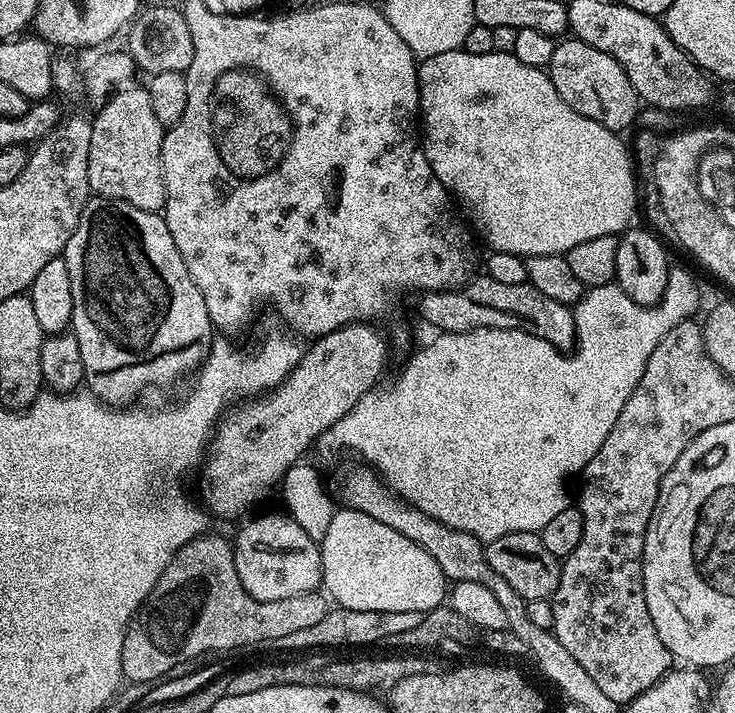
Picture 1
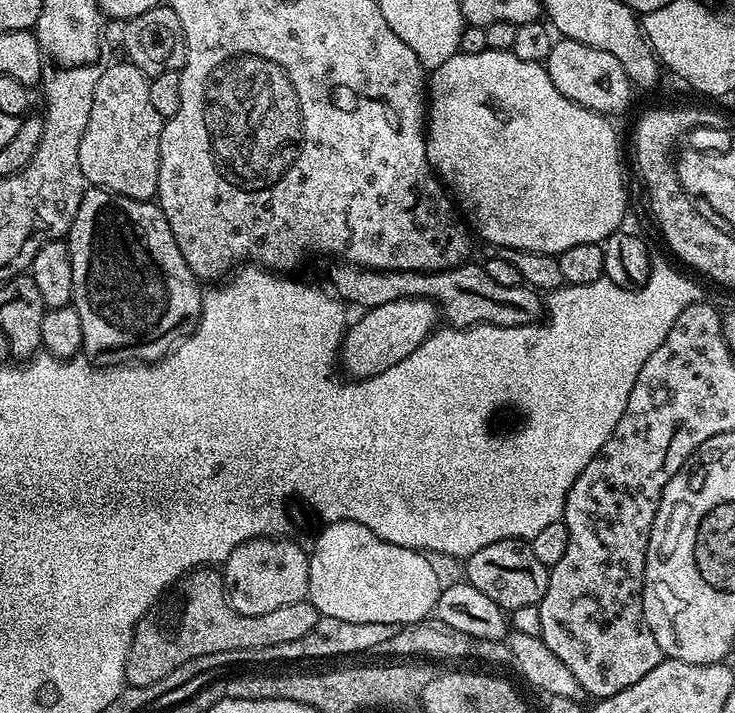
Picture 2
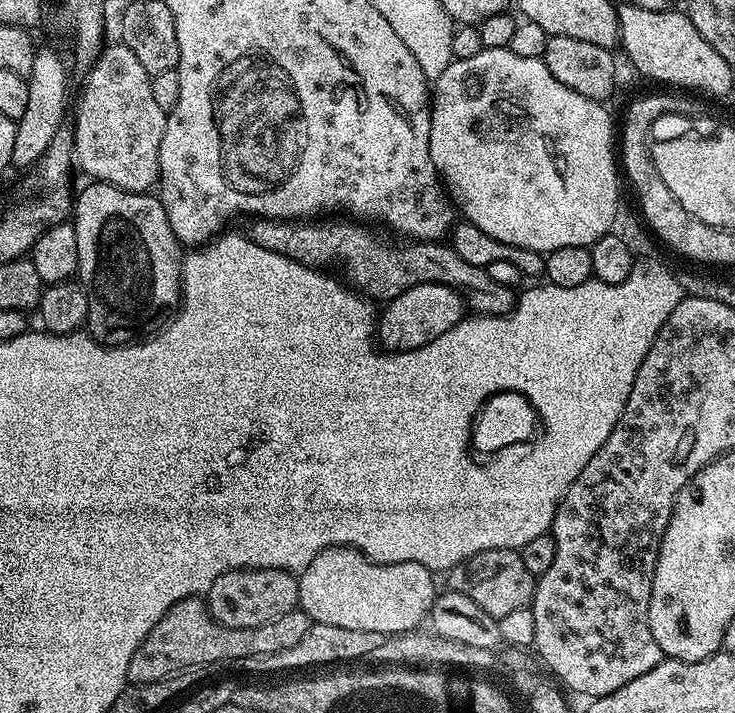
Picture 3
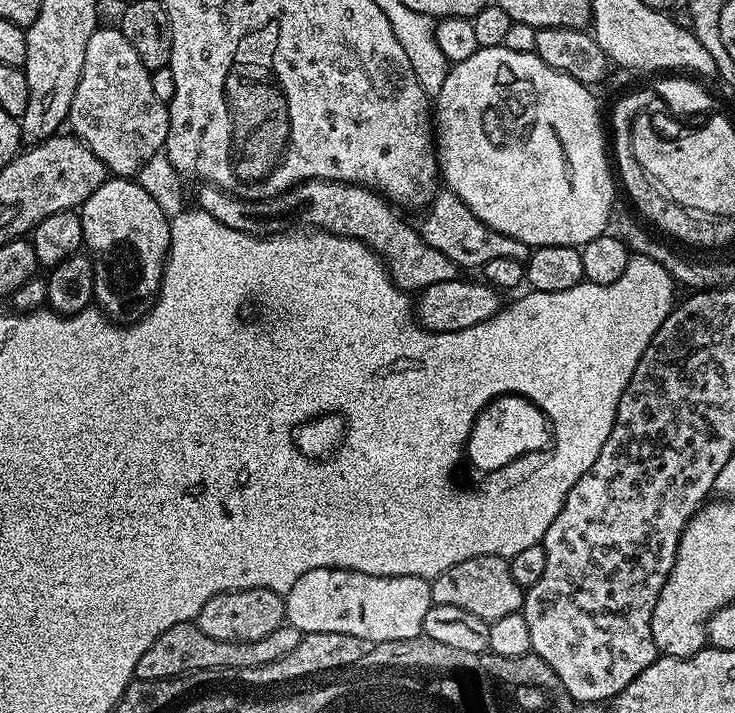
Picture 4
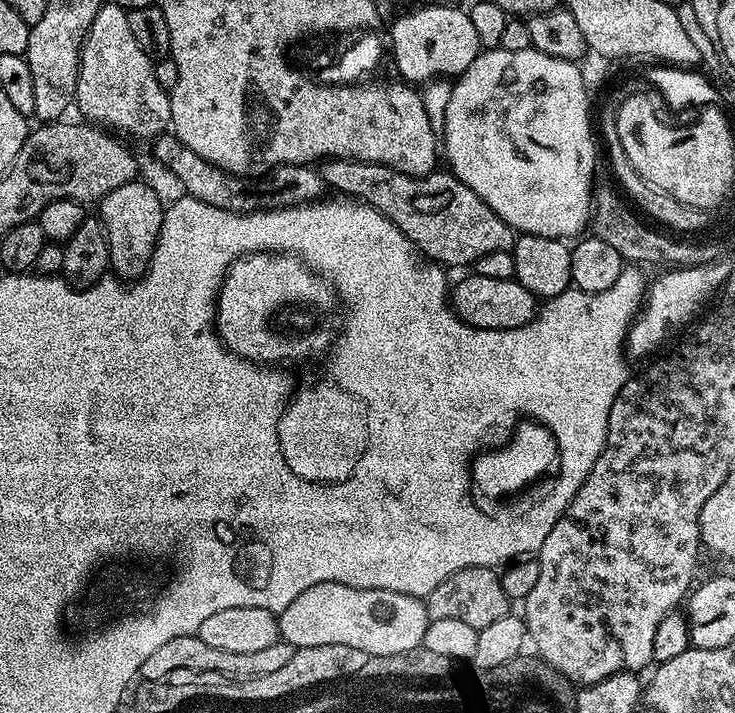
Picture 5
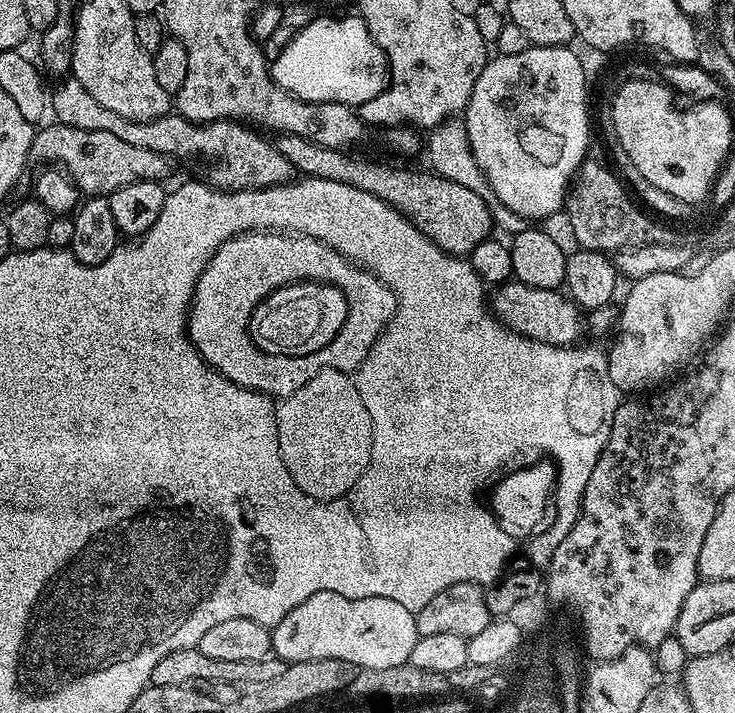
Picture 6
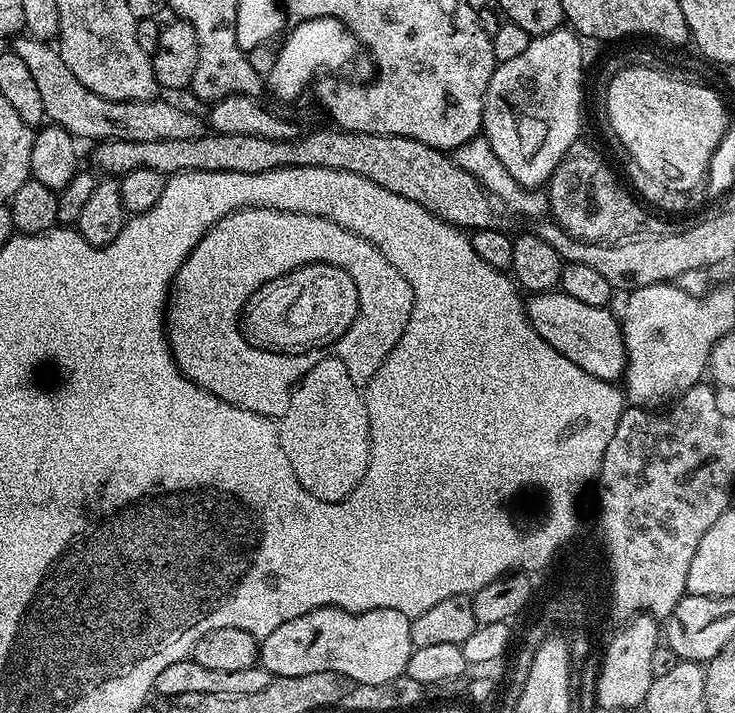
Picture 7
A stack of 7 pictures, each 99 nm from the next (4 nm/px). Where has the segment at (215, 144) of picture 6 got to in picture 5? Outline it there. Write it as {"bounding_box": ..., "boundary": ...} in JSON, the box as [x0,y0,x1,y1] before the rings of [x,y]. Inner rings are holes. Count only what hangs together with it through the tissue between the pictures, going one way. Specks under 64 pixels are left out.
{"bounding_box":[150,134,326,214],"boundary":[[[161,134],[151,141],[150,147],[153,154],[176,175],[177,182],[184,187],[183,191],[187,195],[198,198],[198,202],[206,202],[206,206],[218,206],[218,210],[247,214],[257,209],[290,208],[294,204],[313,203],[326,192],[326,185],[319,171],[306,164],[282,164],[259,179],[241,178],[206,162],[174,135]]]}

